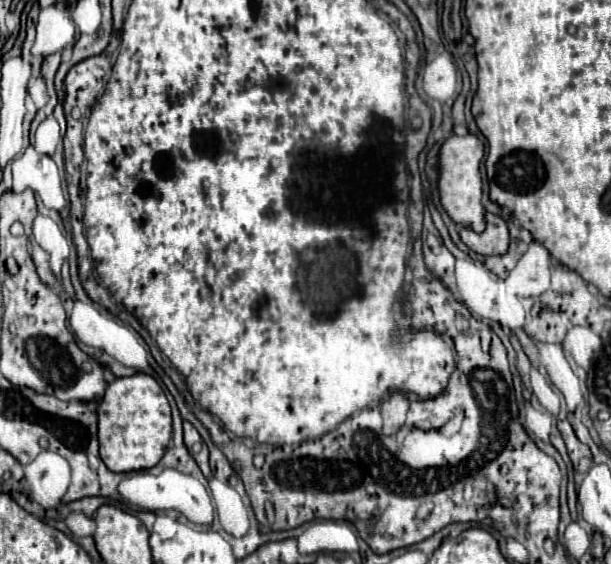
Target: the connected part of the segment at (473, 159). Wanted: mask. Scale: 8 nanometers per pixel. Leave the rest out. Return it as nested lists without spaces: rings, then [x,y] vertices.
[[[453,134],[443,142],[439,150],[439,180],[437,180],[439,202],[455,224],[471,228],[475,232],[481,232],[485,228],[483,206],[481,206],[481,176],[479,176],[479,164],[483,160],[483,154],[485,148],[481,140],[473,134],[465,136]]]

